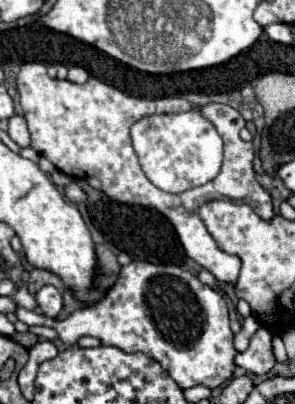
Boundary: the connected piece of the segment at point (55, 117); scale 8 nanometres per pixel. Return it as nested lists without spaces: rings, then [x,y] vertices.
[[[24,63],[18,77],[18,95],[22,91],[22,109],[28,121],[28,131],[32,137],[32,147],[54,163],[56,169],[64,171],[70,177],[84,179],[84,177],[98,177],[102,183],[102,193],[118,203],[128,205],[142,205],[160,211],[178,233],[178,239],[186,251],[186,255],[196,261],[200,267],[208,269],[218,281],[236,283],[240,273],[240,259],[232,257],[218,249],[212,235],[206,231],[202,219],[198,217],[200,205],[212,199],[236,199],[248,201],[252,209],[264,219],[274,219],[272,197],[264,191],[264,187],[256,181],[254,173],[254,145],[240,139],[240,129],[246,125],[240,111],[232,109],[230,105],[208,103],[198,107],[198,111],[214,123],[218,133],[224,139],[224,163],[216,179],[206,185],[188,189],[186,193],[166,193],[160,191],[150,183],[144,175],[142,167],[138,165],[136,151],[130,139],[130,127],[146,115],[160,115],[160,113],[182,113],[196,109],[190,101],[182,97],[160,97],[160,99],[142,99],[126,95],[124,91],[90,77],[86,83],[70,83],[60,79],[50,79],[46,73],[44,63]]]

